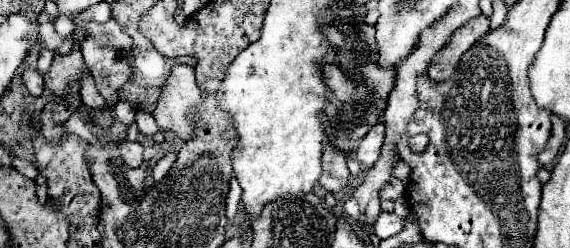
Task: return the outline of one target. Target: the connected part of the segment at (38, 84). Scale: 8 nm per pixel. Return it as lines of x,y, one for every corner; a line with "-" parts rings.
25,66
23,72
21,72
21,78
23,78
23,84
27,86
31,96
41,96
41,92
43,92
43,78
41,78
41,74
35,68

